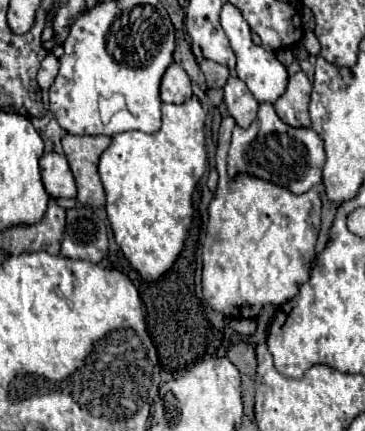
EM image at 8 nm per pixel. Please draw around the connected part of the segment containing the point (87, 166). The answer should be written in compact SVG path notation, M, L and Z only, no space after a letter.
M67 133L61 139L61 143L77 181L77 199L89 207L105 207L105 191L97 175L97 163L101 153L109 147L111 137L107 135L79 137Z

